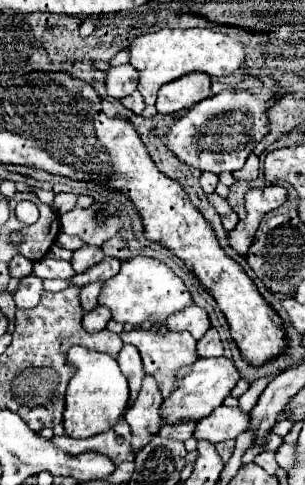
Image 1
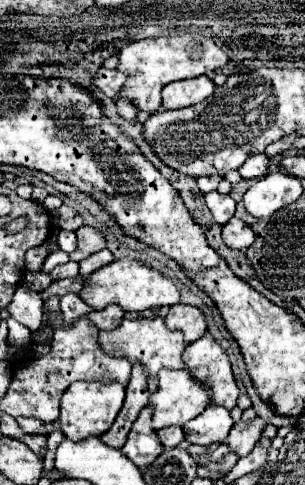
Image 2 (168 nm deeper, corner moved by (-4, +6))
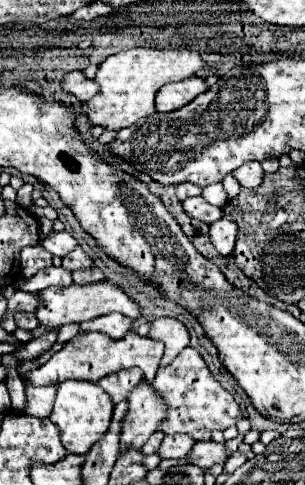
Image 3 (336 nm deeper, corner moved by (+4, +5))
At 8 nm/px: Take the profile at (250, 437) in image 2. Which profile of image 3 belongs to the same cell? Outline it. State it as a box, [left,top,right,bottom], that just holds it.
[186,441,228,469]

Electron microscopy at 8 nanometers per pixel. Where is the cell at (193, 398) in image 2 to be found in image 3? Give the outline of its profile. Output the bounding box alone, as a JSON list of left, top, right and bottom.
[120,385,166,451]

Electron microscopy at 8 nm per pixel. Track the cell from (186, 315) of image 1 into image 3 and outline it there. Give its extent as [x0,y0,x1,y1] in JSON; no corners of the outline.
[148,317,188,367]

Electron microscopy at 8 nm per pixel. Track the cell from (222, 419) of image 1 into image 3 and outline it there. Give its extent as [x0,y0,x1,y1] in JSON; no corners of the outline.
[158,435,194,459]

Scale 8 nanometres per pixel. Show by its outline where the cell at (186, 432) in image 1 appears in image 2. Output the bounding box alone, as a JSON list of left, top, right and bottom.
[158,426,184,448]

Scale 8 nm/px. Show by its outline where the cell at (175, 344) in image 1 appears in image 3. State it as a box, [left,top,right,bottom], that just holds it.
[20,331,164,385]

